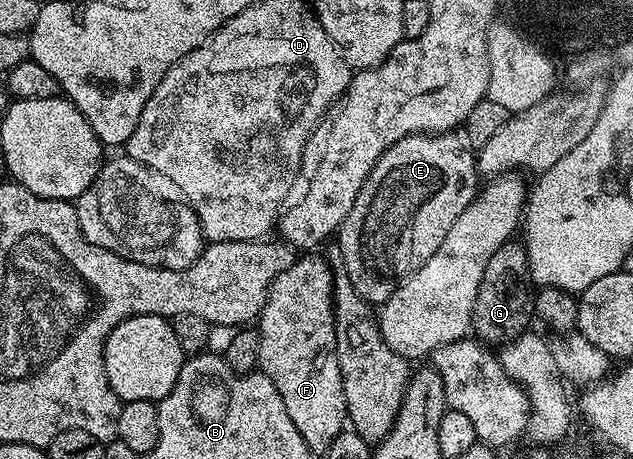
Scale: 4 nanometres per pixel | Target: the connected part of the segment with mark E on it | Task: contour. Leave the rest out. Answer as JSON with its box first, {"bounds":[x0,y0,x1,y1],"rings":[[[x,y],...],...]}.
{"bounds":[336,131,479,304],"rings":[[[443,131],[436,135],[409,135],[396,141],[396,145],[392,145],[392,149],[376,161],[356,197],[356,205],[352,205],[348,217],[344,217],[342,226],[336,232],[336,245],[342,251],[346,272],[356,293],[372,304],[385,303],[403,279],[420,269],[420,265],[435,255],[440,245],[444,245],[448,229],[456,225],[456,217],[464,213],[479,190],[476,155],[461,134]]]}

